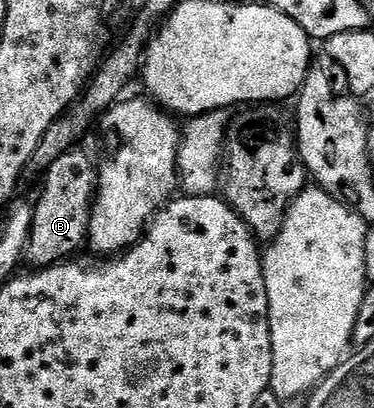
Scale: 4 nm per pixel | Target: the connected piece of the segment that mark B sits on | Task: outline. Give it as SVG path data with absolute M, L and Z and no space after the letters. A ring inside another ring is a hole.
M80 149L66 151L42 176L43 192L39 195L39 200L34 200L35 216L31 226L31 236L25 256L26 262L32 268L42 269L45 267L54 267L55 264L61 263L72 258L71 255L79 246L87 243L87 226L91 220L91 204L95 201L96 188L99 185L99 172L97 170L96 160L91 160L85 152Z

